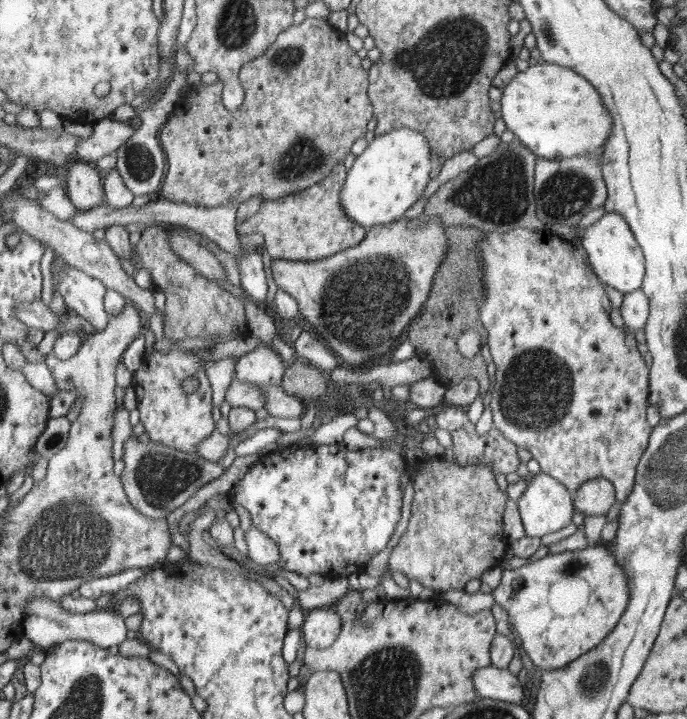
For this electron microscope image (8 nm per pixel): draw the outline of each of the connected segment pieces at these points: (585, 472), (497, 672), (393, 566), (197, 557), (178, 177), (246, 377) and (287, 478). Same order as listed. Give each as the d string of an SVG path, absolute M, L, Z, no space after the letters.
M520 228L506 233L490 231L488 237L485 237L484 244L480 249L477 249L477 252L479 252L479 260L483 264L482 276L483 288L485 288L485 300L480 306L480 322L488 331L487 344L496 365L489 404L493 414L493 426L512 443L529 450L532 458L539 462L542 472L562 481L572 492L589 480L606 478L615 485L615 499L623 504L631 497L631 492L635 488L636 467L648 446L650 433L653 429L647 419L648 396L650 394L649 366L646 366L638 351L634 332L628 328L612 326L610 300L608 300L608 294L604 292L602 284L594 276L594 271L586 266L584 256L572 246L572 242L559 237L547 228L543 231Z
M486 667L474 672L478 698L520 703L529 701L528 688L507 668Z
M443 457L439 460L424 459L416 467L418 473L413 480L415 491L412 513L406 532L392 549L388 568L391 572L402 572L410 581L418 581L422 588L462 591L466 582L472 578L481 578L492 566L498 566L498 560L506 552L508 542L504 540L508 538L502 532L502 514L508 496L506 491L502 492L498 488L488 465L460 466L452 462L451 458Z
M202 507L198 513L200 516L190 524L190 530L186 532L186 540L190 546L189 561L222 568L227 572L240 571L242 566L239 563L226 557L203 540L204 531L210 530L216 520L216 512L212 508Z
M306 18L302 24L293 25L278 36L271 47L258 59L244 63L239 70L239 82L245 92L244 100L236 105L230 105L223 100L224 84L223 81L216 81L213 84L203 84L194 87L186 94L181 96L176 102L173 114L163 124L159 131L159 143L165 152L166 162L168 162L168 172L162 184L162 193L166 200L177 203L186 203L195 207L215 207L236 200L236 203L248 202L251 196L260 194L262 200L280 199L291 195L313 184L319 183L322 178L327 178L332 174L336 166L344 163L344 156L350 152L350 146L354 140L362 138L366 134L366 126L372 118L372 105L366 88L368 88L368 74L366 70L360 68L360 58L348 48L346 40L332 28L328 26L326 19Z
M261 344L254 351L236 359L236 361L234 378L240 380L240 382L252 383L259 386L268 386L268 384L275 384L277 382L280 385L282 384L287 364L283 363L283 360L271 345Z
M342 443L332 445L314 445L314 444L293 444L288 447L278 448L274 451L261 454L259 460L252 464L244 477L229 490L227 497L229 501L238 506L246 508L246 512L250 514L252 524L262 530L266 536L270 536L278 545L280 551L280 564L290 572L296 572L302 576L309 574L321 574L324 578L348 577L354 572L364 572L366 563L376 556L380 550L386 548L386 544L390 542L396 524L400 520L400 508L402 508L402 492L398 488L398 480L402 474L402 458L401 454L391 449L379 448L363 448L360 450L348 450Z

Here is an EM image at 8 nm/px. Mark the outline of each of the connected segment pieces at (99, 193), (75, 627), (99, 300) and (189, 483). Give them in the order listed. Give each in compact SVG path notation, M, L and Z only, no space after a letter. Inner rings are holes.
M74 162L62 180L68 198L77 211L90 210L104 204L102 173L93 162Z
M34 597L28 601L28 614L24 619L24 634L37 648L47 650L66 640L87 640L98 647L119 646L126 640L126 624L122 615L112 609L88 611L85 613L72 613L66 611L59 601L51 597Z
M64 264L55 284L56 293L64 298L71 312L88 320L97 332L107 327L110 316L103 301L108 289L100 280Z
M128 438L123 448L124 470L121 479L129 500L148 518L164 518L191 498L204 484L224 474L221 461L211 462L198 454L162 445L147 439Z

